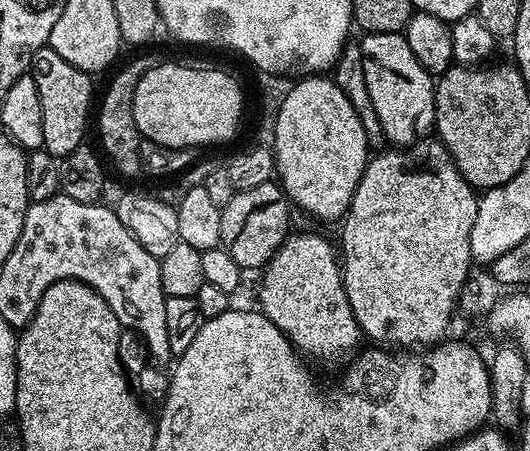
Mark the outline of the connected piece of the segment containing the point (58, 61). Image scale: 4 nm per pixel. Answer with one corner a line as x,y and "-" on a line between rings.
47,44
33,54
31,73
35,88
39,88
39,108
43,108
43,148
58,160
66,158
86,141
85,129
88,126
90,129
91,107
95,102
94,79
75,68
75,64
67,64
67,60

